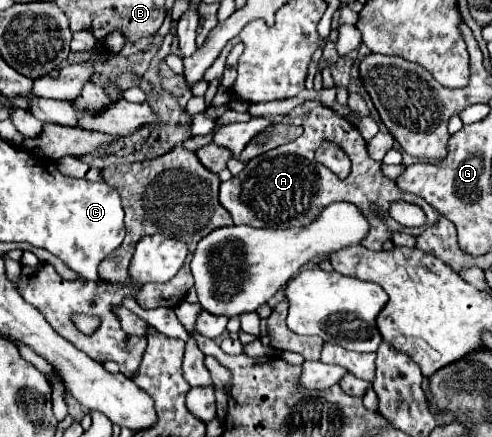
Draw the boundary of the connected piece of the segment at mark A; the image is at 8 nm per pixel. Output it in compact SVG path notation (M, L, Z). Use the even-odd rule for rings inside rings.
M324 105L314 107L306 119L304 119L304 133L282 147L276 147L260 157L254 157L252 161L246 163L244 171L238 177L232 177L230 181L220 185L220 203L230 211L232 219L236 225L250 225L250 227L266 227L266 229L288 229L288 227L302 227L310 225L322 213L322 209L334 201L348 201L362 209L362 215L370 221L370 233L364 237L360 243L368 247L370 251L382 249L384 241L392 237L394 231L404 231L410 235L418 235L418 227L402 227L398 221L388 217L390 203L404 199L410 203L416 203L422 207L426 213L426 227L432 227L438 219L440 213L430 207L426 201L420 201L416 195L406 195L402 193L394 181L382 175L380 163L372 161L366 149L366 141L358 133L356 127L352 127L346 119L338 117L334 111L330 111ZM334 139L336 145L350 157L352 161L352 173L348 179L338 179L332 175L326 167L320 167L314 159L314 147L320 147L322 141ZM372 205L380 205L384 213L384 221L376 217L372 211Z

